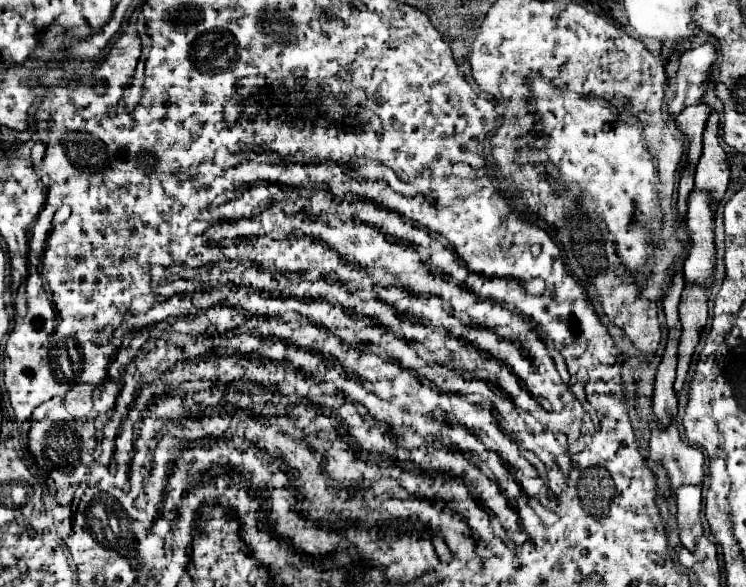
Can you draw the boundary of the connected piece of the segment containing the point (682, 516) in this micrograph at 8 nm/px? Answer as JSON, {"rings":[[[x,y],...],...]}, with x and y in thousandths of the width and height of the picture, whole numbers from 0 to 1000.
{"rings":[[[914,826],[906,840],[909,850],[909,911],[914,928],[922,939],[933,935],[933,922],[944,911],[941,901],[941,830],[938,826]]]}

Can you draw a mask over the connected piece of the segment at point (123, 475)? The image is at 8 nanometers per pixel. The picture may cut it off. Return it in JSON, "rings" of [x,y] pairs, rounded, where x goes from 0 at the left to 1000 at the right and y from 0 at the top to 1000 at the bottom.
{"rings":[[[154,767],[150,768],[142,768],[141,772],[143,773],[143,770],[149,770],[149,790],[147,792],[142,792],[145,794],[145,799],[147,802],[147,806],[151,809],[151,813],[149,813],[149,828],[141,835],[141,836],[149,836],[150,831],[154,836],[154,830],[160,835],[164,835],[165,826],[172,819],[172,802],[161,802],[161,796],[158,796],[158,792],[161,790],[155,790],[154,782],[151,782],[151,772],[154,770]]]}

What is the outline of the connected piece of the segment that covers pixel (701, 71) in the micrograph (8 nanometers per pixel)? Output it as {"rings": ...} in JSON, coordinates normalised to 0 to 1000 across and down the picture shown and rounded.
{"rings":[[[941,73],[930,83],[922,83],[912,97],[912,118],[906,124],[906,162],[895,175],[895,189],[901,196],[909,196],[917,182],[930,179],[941,169],[957,104],[960,83],[954,73]]]}

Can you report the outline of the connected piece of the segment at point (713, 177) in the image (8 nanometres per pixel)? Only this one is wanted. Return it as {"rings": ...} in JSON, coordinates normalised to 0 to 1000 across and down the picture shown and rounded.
{"rings":[[[952,189],[946,220],[944,220],[944,257],[938,278],[933,284],[933,319],[944,325],[954,325],[954,359],[960,346],[971,336],[979,308],[979,281],[971,254],[962,244],[962,193]]]}

